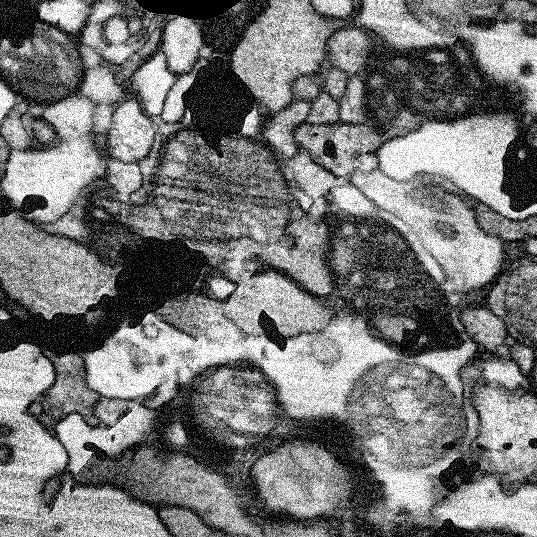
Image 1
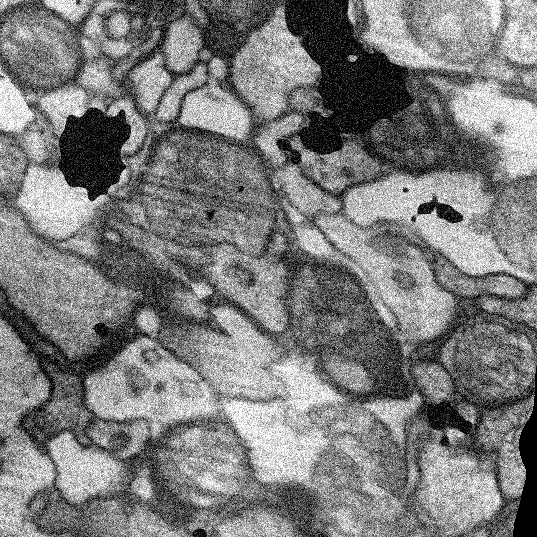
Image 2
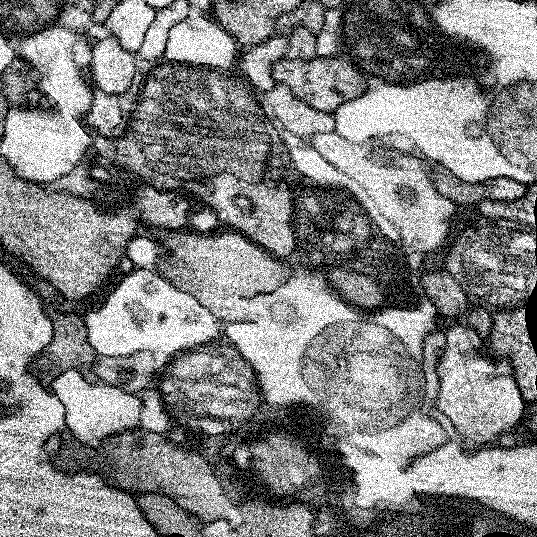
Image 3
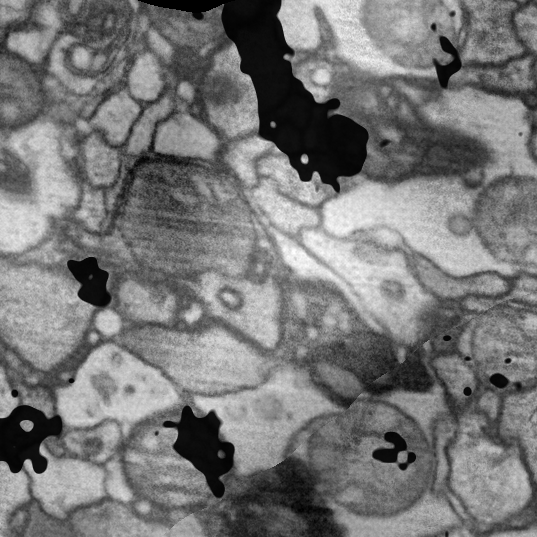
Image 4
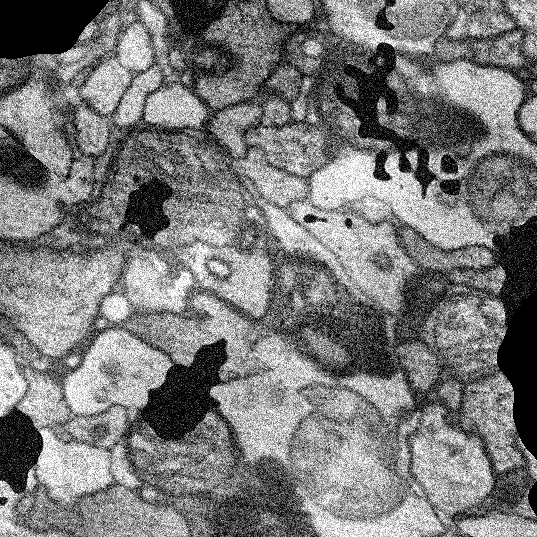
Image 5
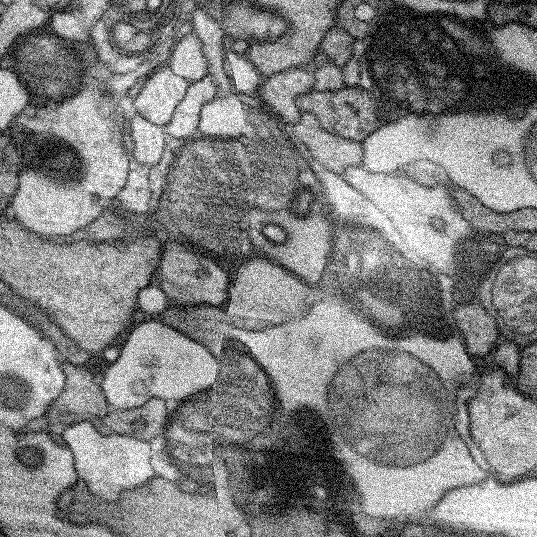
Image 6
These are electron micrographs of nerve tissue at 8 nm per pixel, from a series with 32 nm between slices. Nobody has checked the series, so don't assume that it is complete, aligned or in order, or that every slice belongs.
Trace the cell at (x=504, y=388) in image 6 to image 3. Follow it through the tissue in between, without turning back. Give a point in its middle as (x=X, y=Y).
(x=482, y=400)

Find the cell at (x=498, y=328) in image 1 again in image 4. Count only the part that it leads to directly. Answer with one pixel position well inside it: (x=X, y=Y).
(x=460, y=380)

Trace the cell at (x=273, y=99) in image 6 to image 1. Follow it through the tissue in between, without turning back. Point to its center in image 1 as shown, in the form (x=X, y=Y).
(x=280, y=133)

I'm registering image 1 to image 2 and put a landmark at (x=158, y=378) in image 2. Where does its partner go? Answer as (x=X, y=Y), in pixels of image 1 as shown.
(x=160, y=352)

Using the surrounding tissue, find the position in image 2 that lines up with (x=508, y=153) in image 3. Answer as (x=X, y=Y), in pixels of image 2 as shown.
(x=511, y=251)

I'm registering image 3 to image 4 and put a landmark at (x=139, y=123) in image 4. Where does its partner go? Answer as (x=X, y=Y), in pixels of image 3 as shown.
(x=152, y=28)

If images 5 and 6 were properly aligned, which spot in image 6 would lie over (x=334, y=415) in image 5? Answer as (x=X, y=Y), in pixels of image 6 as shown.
(x=392, y=379)

